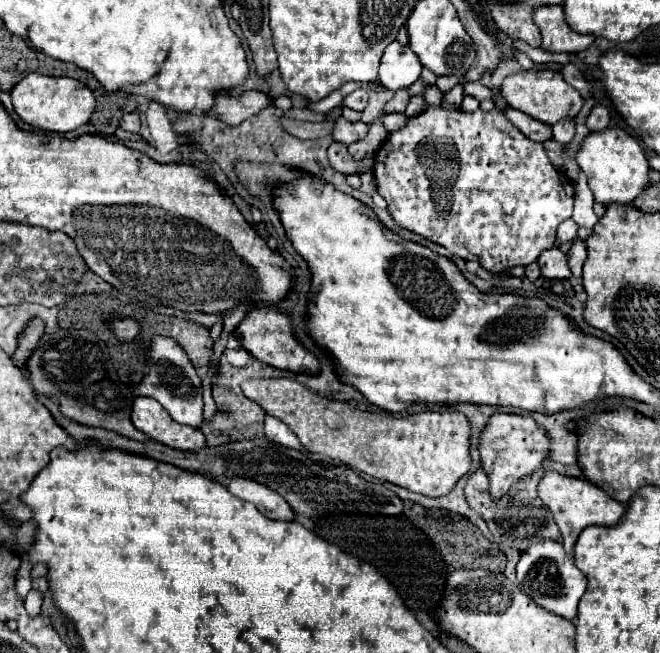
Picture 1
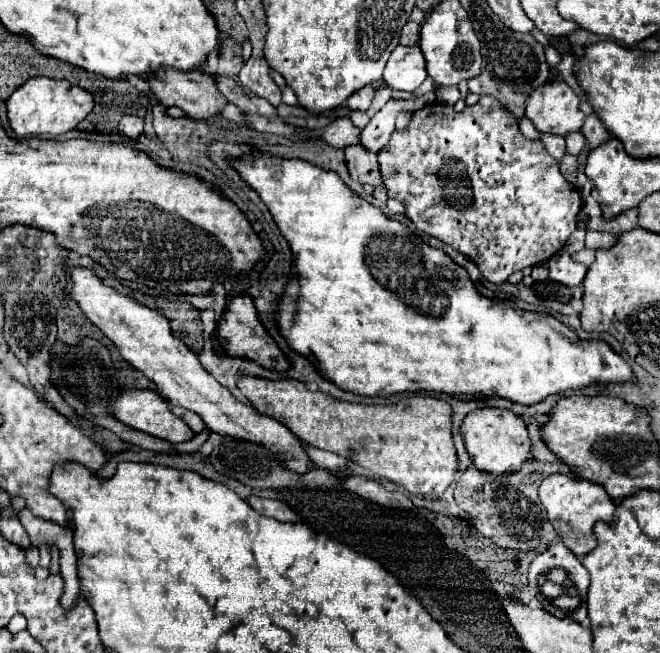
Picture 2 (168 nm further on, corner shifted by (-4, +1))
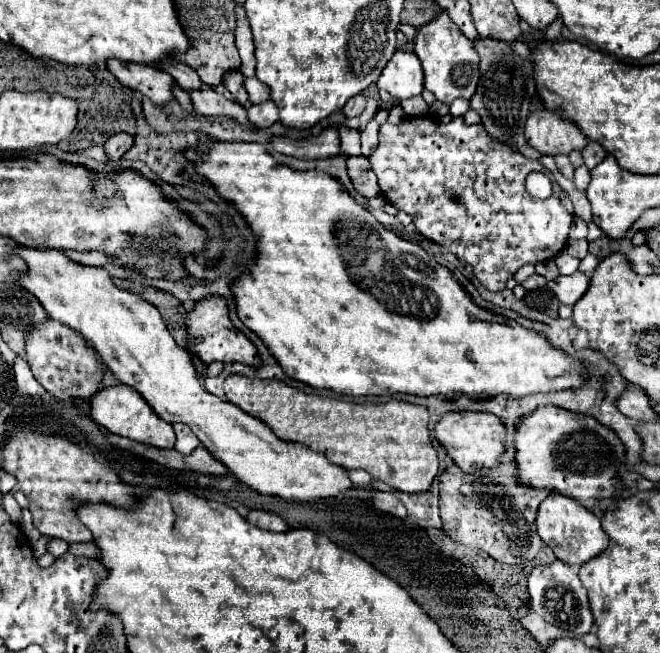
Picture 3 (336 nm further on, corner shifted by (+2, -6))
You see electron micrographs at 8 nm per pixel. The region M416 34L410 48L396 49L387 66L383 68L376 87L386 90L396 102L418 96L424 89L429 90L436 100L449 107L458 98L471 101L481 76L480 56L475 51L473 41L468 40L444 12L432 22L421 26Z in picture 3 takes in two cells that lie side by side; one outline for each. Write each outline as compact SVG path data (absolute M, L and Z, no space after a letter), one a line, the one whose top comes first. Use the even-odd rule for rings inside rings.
M442 12L439 17L421 26L417 30L414 43L410 45L412 51L418 56L424 73L424 89L434 94L439 102L451 107L451 103L458 98L471 101L476 93L479 81L480 56L475 51L474 43L465 37L461 29Z
M396 49L383 68L376 87L386 90L396 102L423 93L424 73L418 56L408 49Z

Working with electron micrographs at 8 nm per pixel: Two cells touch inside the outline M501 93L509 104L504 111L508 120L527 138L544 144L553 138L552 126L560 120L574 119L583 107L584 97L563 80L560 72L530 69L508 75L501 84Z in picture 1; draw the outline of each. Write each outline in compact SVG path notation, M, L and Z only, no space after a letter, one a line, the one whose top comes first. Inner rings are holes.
M530 69L508 75L501 84L501 93L510 109L528 114L542 124L553 126L560 120L574 119L583 107L584 97L563 80L560 72Z
M507 108L504 113L508 120L511 120L511 123L513 123L516 128L519 128L521 133L525 134L530 140L544 144L544 142L553 138L551 126L534 120L528 114L510 108Z

